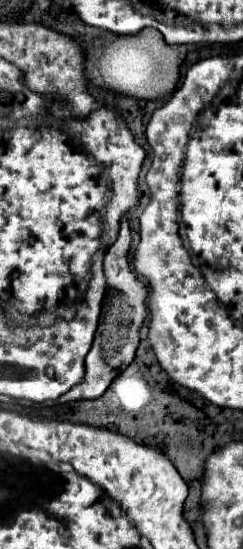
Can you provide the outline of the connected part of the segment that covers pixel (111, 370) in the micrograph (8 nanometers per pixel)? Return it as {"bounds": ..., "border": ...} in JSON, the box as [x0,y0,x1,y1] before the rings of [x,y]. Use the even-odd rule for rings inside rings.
{"bounds":[68,218,148,402],"border":[[[124,218],[120,224],[118,240],[108,248],[106,258],[104,258],[104,274],[108,280],[108,290],[106,290],[106,298],[102,306],[102,320],[98,324],[94,344],[86,356],[86,364],[84,364],[86,374],[80,384],[68,390],[68,402],[100,398],[110,386],[110,382],[122,370],[126,370],[126,366],[134,360],[134,354],[140,342],[140,328],[148,314],[148,308],[146,308],[148,286],[142,280],[138,280],[138,276],[130,268],[128,254],[130,254],[130,228],[128,228],[128,220]]]}

